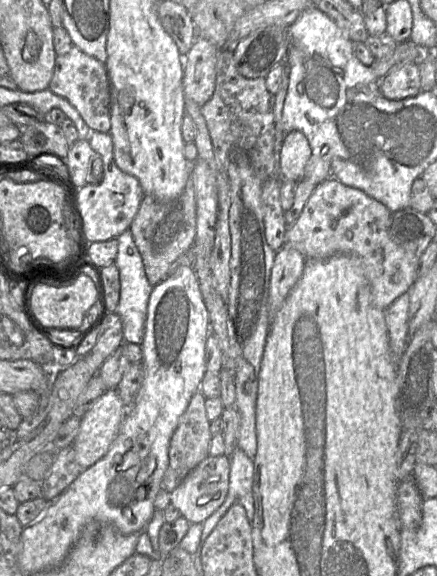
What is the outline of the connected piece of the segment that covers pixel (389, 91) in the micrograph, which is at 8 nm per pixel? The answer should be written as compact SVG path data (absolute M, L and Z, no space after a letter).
M408 63L389 70L381 78L379 89L382 95L390 100L400 100L417 95L421 91L418 63Z

